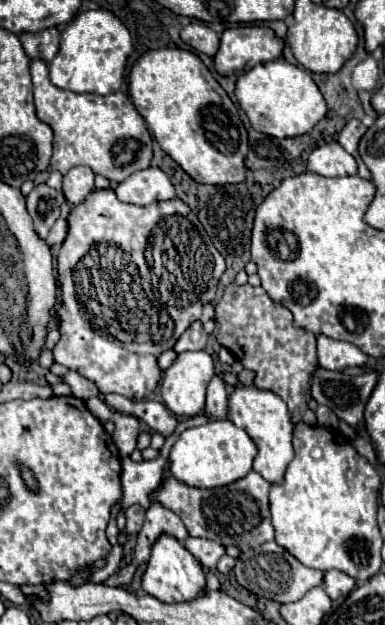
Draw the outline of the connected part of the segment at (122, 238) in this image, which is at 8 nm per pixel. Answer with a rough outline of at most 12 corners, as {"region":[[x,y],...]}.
{"region":[[182,199],[70,211],[54,361],[142,401],[214,299]]}

